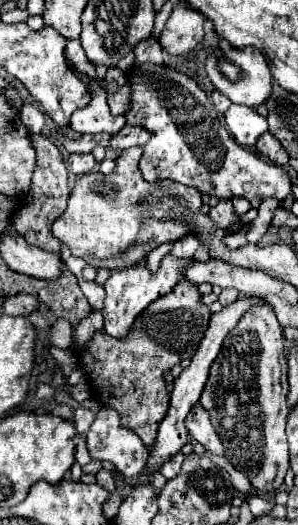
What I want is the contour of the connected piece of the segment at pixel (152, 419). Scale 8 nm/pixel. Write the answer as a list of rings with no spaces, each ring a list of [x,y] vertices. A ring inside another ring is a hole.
[[[179,281],[171,293],[153,301],[153,305],[137,317],[137,325],[133,325],[133,333],[129,333],[125,341],[113,341],[113,337],[97,333],[89,347],[81,351],[83,369],[95,375],[95,399],[103,407],[117,409],[123,425],[135,431],[147,447],[153,445],[159,423],[169,407],[169,393],[165,389],[167,383],[163,381],[163,373],[181,363],[185,357],[193,357],[209,327],[209,319],[211,311],[203,305],[197,285]]]

